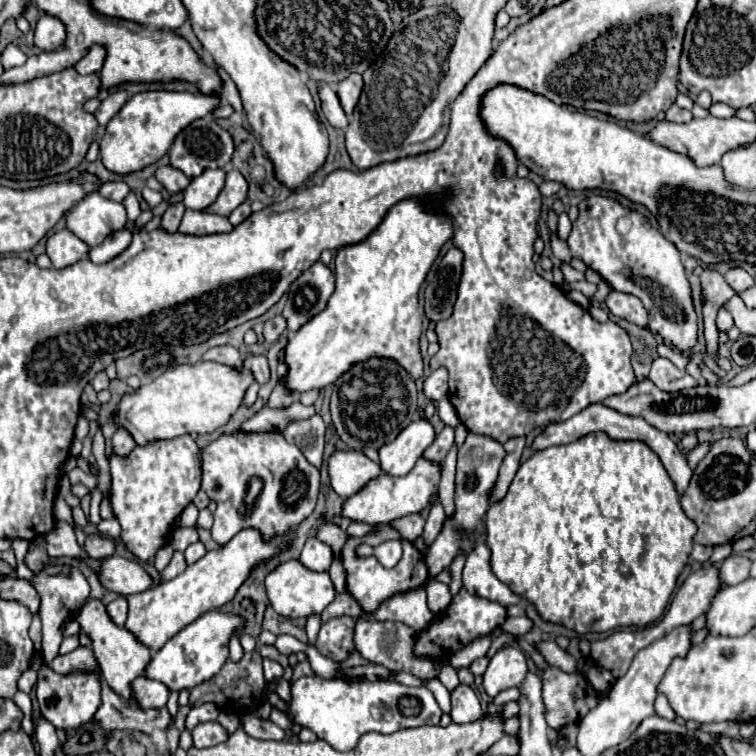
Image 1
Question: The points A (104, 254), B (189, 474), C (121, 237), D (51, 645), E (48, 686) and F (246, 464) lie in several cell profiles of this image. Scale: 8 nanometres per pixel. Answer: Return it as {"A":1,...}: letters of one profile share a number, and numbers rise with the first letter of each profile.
{"A":1,"B":2,"C":1,"D":3,"E":4,"F":5}

